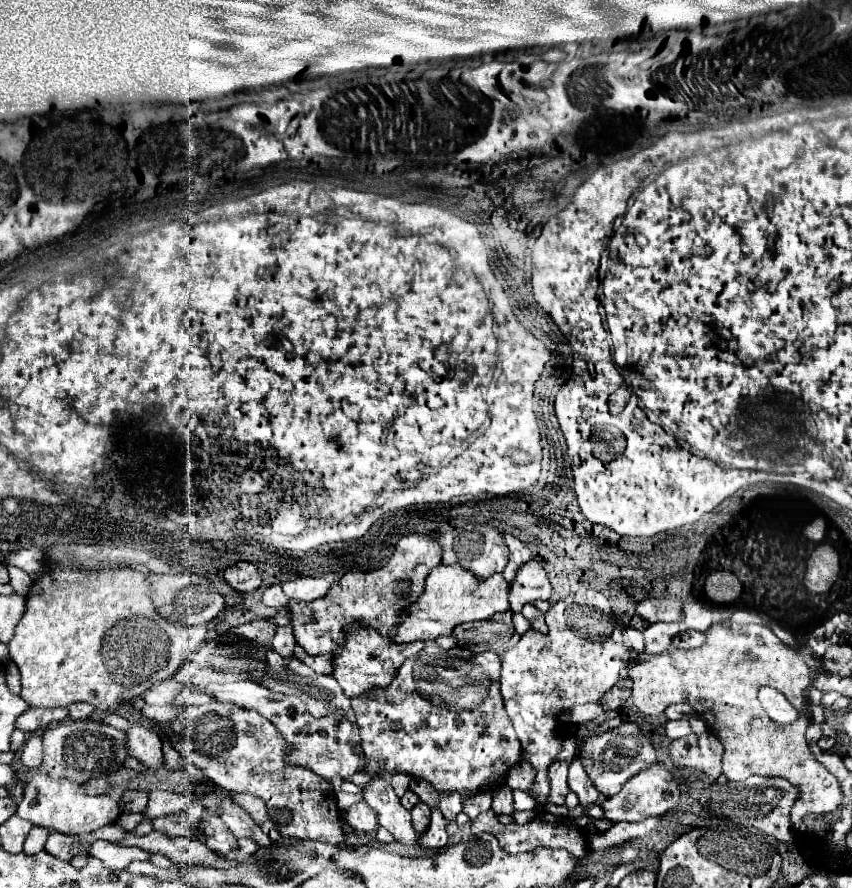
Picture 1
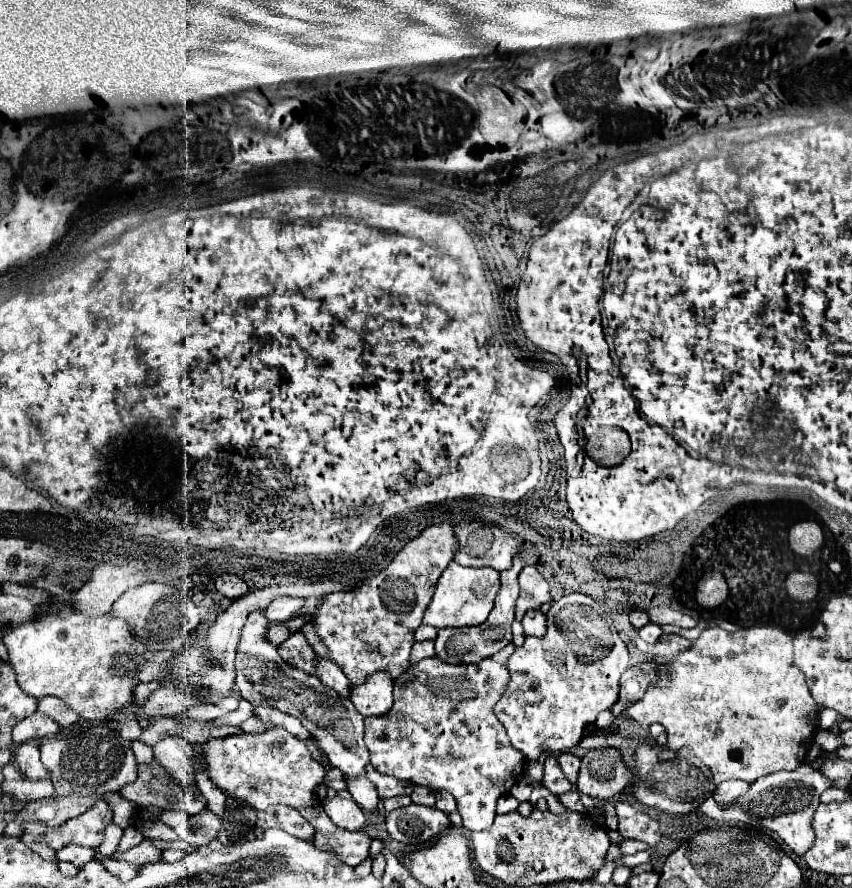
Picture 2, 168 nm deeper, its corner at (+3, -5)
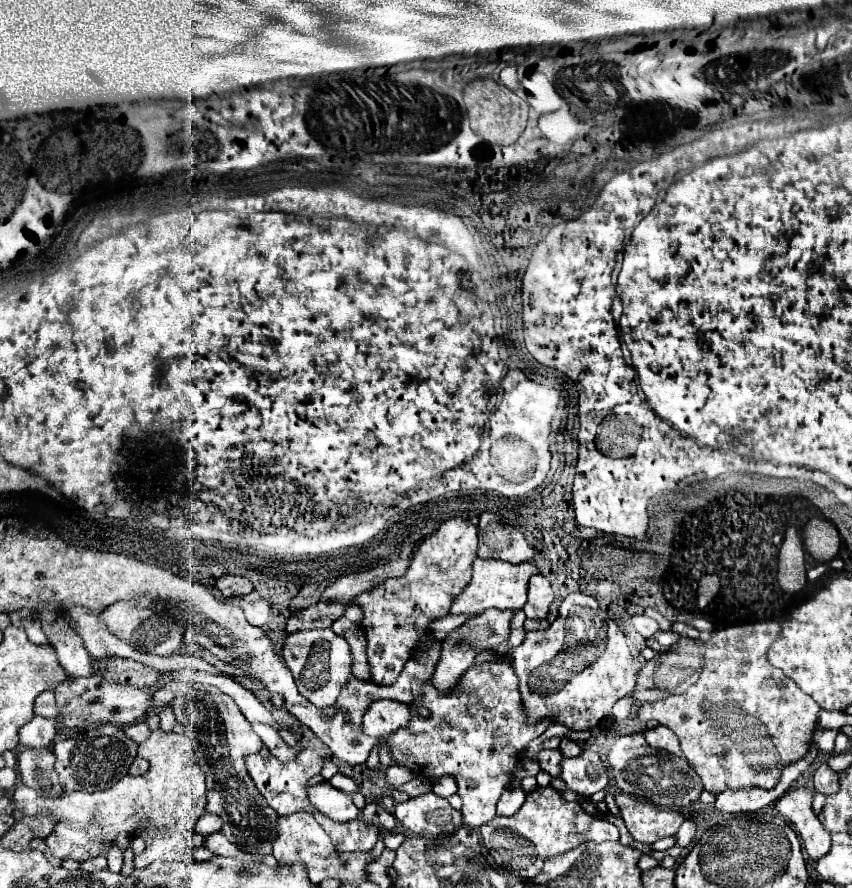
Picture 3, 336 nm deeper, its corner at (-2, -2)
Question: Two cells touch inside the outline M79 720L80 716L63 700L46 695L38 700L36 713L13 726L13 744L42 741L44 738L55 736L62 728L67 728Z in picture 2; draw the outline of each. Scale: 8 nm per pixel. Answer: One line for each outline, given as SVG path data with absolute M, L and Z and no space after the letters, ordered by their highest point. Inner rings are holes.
M50 695L38 700L37 711L46 717L54 719L61 729L67 728L80 720L80 716L77 715L76 711L70 709L63 700Z
M36 711L13 726L12 741L15 745L30 741L39 742L44 738L55 736L60 731L60 725L54 719Z

